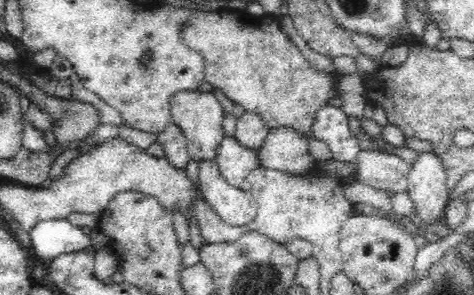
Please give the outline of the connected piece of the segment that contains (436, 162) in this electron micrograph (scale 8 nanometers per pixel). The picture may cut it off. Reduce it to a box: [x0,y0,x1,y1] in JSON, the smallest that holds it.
[408,151,452,225]

